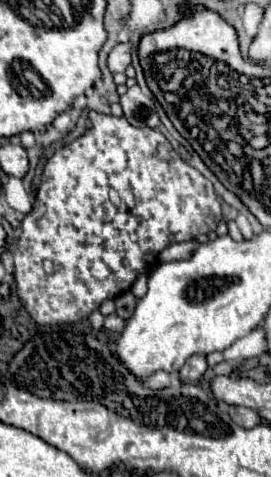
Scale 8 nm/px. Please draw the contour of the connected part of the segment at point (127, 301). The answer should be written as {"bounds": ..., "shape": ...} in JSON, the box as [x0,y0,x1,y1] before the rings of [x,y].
{"bounds":[115,291,137,319],"shape":[[[127,291],[127,293],[121,293],[117,299],[115,299],[115,305],[117,305],[117,315],[119,317],[123,317],[123,319],[127,319],[127,317],[131,317],[131,309],[135,309],[135,305],[137,305],[137,297],[131,293],[131,291]]]}

